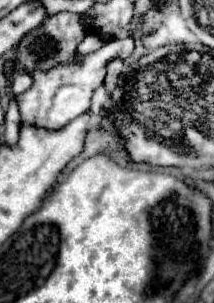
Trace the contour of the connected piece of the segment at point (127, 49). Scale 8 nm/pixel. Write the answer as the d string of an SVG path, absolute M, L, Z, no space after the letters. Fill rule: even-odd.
M125 35L121 39L111 37L105 39L101 49L95 53L87 55L85 61L79 65L77 59L71 65L59 65L55 69L49 69L47 73L31 73L33 77L33 87L21 95L17 95L19 107L21 107L21 125L43 125L47 129L61 129L67 125L71 119L79 117L91 107L91 97L93 91L103 85L105 75L107 75L107 65L113 59L125 61L127 57L133 55L133 35Z

